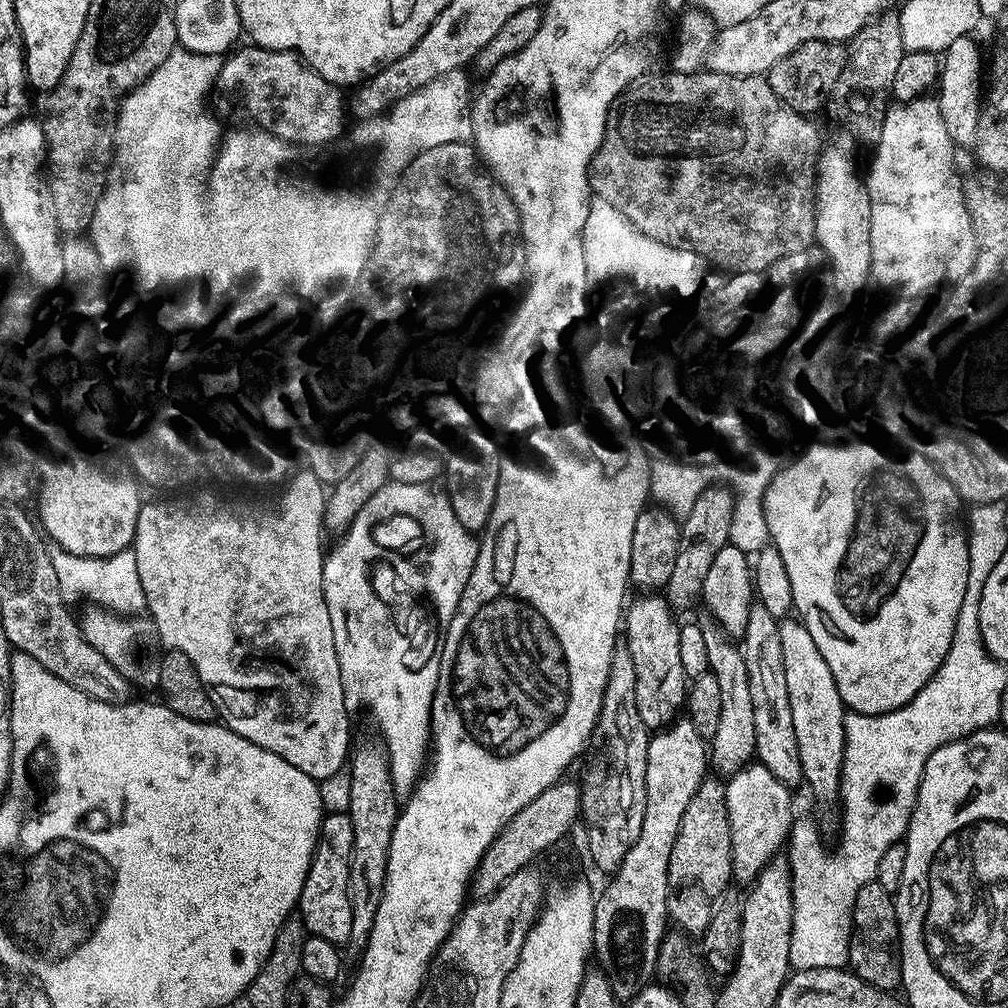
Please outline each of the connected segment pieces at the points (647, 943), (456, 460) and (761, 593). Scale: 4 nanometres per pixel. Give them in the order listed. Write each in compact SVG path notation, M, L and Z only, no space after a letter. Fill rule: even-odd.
M676 718L667 726L659 729L649 739L648 749L646 750L646 814L642 818L642 834L638 836L638 842L634 842L634 846L630 846L630 850L626 854L626 858L620 863L618 869L611 877L612 880L604 888L604 893L599 893L596 900L596 913L594 914L594 926L592 927L592 945L594 947L594 956L600 959L599 967L605 976L608 977L612 992L616 995L617 1001L627 1002L632 997L637 996L641 990L647 988L653 977L656 976L656 959L660 953L660 943L664 941L664 934L670 924L668 914L668 859L670 858L670 850L674 850L674 842L678 838L678 826L682 826L682 814L686 814L686 806L690 806L690 798L694 798L695 791L698 786L706 779L706 772L710 766L710 752L706 747L706 741L698 734L698 730L694 730L694 722L690 722L686 718Z
M469 431L468 441L446 460L447 498L452 504L454 514L472 534L479 533L488 523L498 490L502 459L502 451L500 452L499 446L496 445L495 438L487 436L484 432L476 431Z
M769 546L755 555L752 574L757 601L770 611L772 617L781 619L779 623L782 638L782 670L786 670L786 695L790 698L790 714L794 717L794 739L803 745L807 736L843 737L846 709L838 694L834 674L830 674L830 666L826 666L826 658L818 654L814 638L810 638L806 626L801 624L799 619L783 619L783 616L793 609L793 590L790 587L790 578L787 577L786 566L782 563L782 556L776 548Z

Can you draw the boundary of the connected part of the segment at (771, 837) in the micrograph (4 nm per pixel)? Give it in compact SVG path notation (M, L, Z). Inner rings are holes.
M749 762L745 768L727 777L724 793L732 831L732 875L737 881L755 880L758 873L764 869L764 865L781 851L782 845L789 839L794 815L792 816L792 796L788 792L791 792L789 785L780 782L764 764L759 762Z

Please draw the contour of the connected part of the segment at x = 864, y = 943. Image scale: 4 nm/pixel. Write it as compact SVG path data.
M876 879L862 886L858 898L854 898L848 964L870 986L884 992L900 988L900 924L896 920L896 902L893 893L882 890Z

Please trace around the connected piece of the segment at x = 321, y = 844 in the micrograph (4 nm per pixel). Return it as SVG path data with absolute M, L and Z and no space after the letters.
M328 812L320 822L320 837L302 886L298 915L305 933L326 938L337 946L347 945L350 938L350 856L354 850L354 826L350 826L347 812Z

